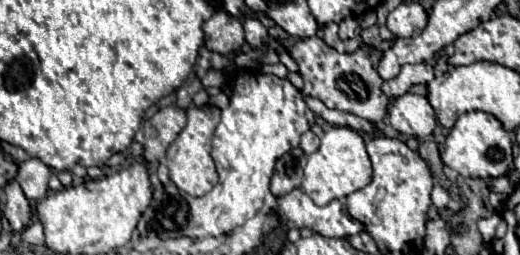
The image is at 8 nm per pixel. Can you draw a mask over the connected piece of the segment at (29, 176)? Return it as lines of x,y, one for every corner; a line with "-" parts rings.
30,158
18,164
16,182
22,186
22,192
28,200
42,200
48,192
48,178
52,170
38,158

